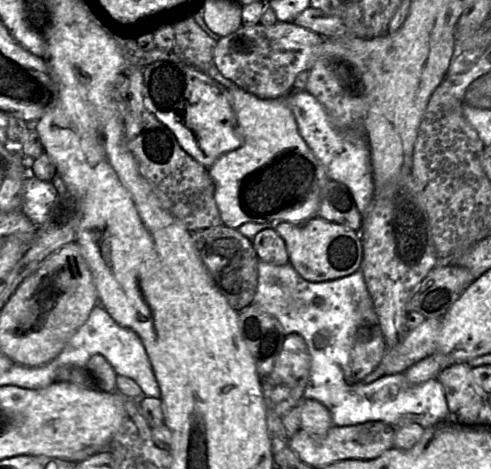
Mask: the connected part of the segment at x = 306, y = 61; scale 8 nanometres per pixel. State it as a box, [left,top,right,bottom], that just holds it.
[214,21,324,98]

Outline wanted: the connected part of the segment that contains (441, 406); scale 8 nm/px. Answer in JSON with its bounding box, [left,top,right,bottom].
[253,260,450,428]

